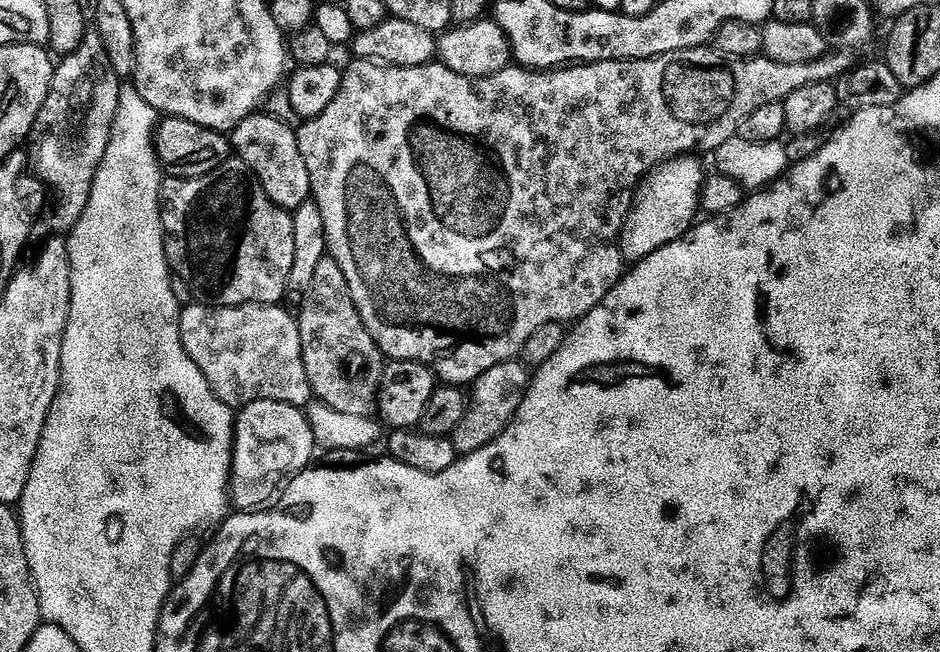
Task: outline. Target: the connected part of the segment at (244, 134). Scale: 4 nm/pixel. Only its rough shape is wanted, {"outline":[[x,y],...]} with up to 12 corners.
{"outline":[[248,116],[230,133],[239,163],[285,210],[311,197],[296,128]]}

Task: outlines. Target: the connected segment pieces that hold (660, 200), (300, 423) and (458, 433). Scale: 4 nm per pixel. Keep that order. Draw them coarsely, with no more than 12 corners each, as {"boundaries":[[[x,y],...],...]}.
{"boundaries":[[[683,154],[635,189],[618,241],[644,260],[697,223],[706,171]],[[259,400],[237,413],[230,498],[265,507],[311,465],[307,413]],[[490,366],[450,437],[460,456],[497,440],[523,402],[529,369]]]}

